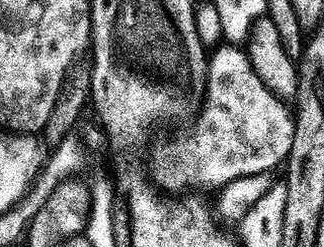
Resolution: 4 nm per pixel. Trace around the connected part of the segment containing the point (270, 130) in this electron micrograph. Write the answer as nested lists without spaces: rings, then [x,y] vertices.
[[[223,44],[215,51],[209,58],[208,80],[211,81],[211,95],[206,110],[207,118],[211,118],[211,158],[199,159],[199,170],[191,170],[191,174],[195,174],[196,182],[203,182],[212,190],[216,189],[219,182],[228,186],[242,177],[277,171],[279,165],[282,167],[288,161],[296,126],[292,111],[287,111],[288,103],[265,86],[242,49]]]

